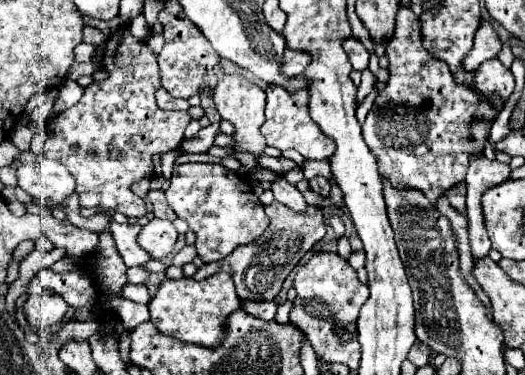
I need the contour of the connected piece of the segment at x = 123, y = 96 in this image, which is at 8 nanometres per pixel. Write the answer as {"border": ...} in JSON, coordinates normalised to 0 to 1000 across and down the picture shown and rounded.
{"border":[[[232,69],[221,91],[206,101],[194,155],[194,181],[210,192],[206,213],[171,224],[149,277],[114,299],[114,309],[88,320],[91,373],[84,389],[84,416],[122,437],[145,475],[145,512],[152,517],[156,555],[217,560],[240,571],[244,581],[270,581],[278,576],[274,533],[251,517],[248,496],[255,485],[286,480],[293,469],[293,437],[290,437],[293,416],[324,405],[347,379],[350,347],[362,325],[362,304],[312,299],[301,288],[293,267],[293,245],[305,235],[305,181],[297,149],[278,123],[278,112],[255,101],[240,69]]]}

